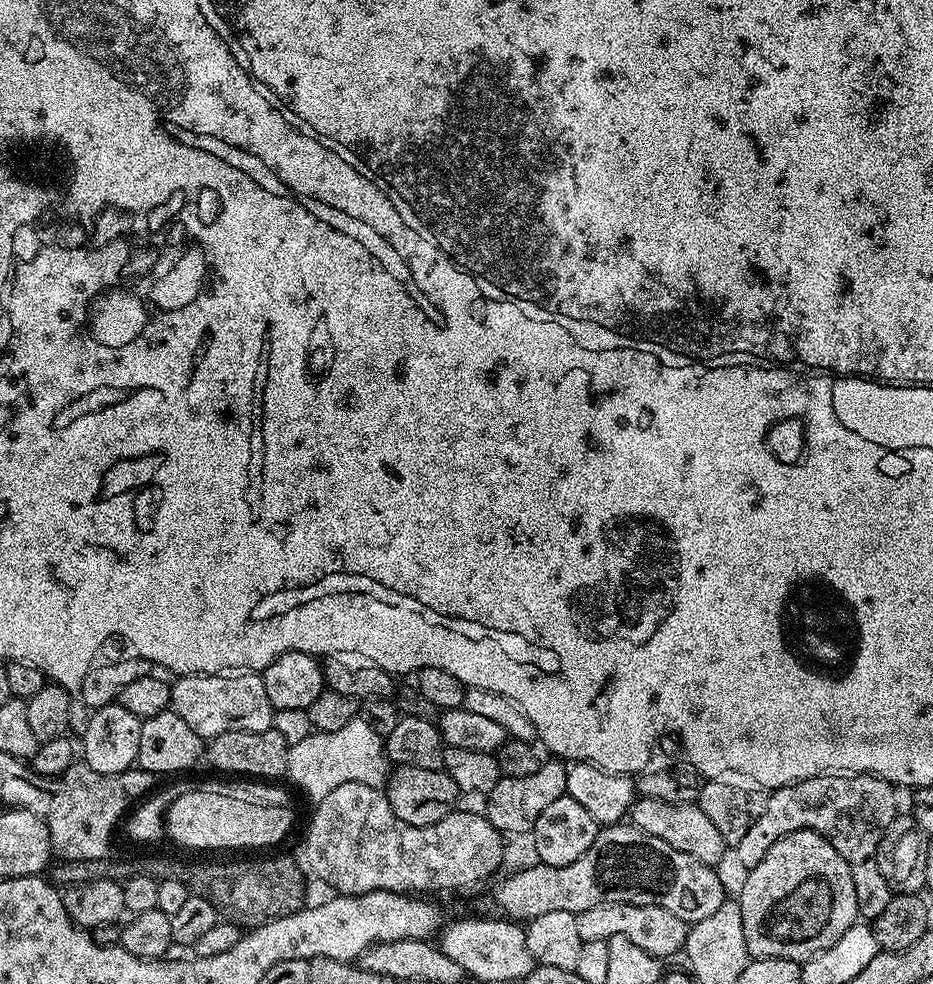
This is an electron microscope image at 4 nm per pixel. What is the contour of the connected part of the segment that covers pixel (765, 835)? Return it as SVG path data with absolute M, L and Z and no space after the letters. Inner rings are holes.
M825 774L798 780L768 792L768 801L758 814L754 826L746 830L742 842L734 845L736 860L744 870L758 866L766 858L766 850L791 832L810 830L825 836L846 858L850 874L854 878L854 890L858 894L860 916L871 922L886 910L893 898L893 890L882 878L876 861L876 851L882 842L882 834L898 819L896 812L897 789L877 776L867 774Z

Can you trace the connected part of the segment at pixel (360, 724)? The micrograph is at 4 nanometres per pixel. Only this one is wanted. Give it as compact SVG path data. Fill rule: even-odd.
M363 718L352 720L342 730L333 732L313 731L310 738L291 745L288 750L289 781L293 780L312 802L318 802L330 794L342 782L362 782L371 788L383 789L388 783L390 761L384 751L384 740Z

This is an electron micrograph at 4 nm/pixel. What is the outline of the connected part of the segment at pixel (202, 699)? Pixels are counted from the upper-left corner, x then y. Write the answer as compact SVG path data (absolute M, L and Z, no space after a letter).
M252 670L239 674L201 674L182 676L172 684L171 711L178 713L190 725L194 734L211 738L230 730L261 732L272 727L274 709L266 698L263 675Z

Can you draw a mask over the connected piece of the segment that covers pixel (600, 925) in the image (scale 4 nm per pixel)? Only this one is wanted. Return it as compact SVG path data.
M655 902L594 906L590 910L579 912L576 921L578 922L578 938L582 938L584 942L608 941L610 938L614 938L614 934L622 934L626 938L630 938L630 942L634 942L634 946L642 946L642 950L646 950L646 954L657 958L672 956L675 952L679 953L684 947L689 930L685 917L661 908Z

